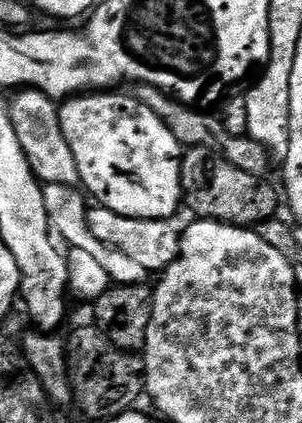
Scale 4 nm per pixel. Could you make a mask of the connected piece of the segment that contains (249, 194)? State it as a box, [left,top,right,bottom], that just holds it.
[181,146,283,228]

